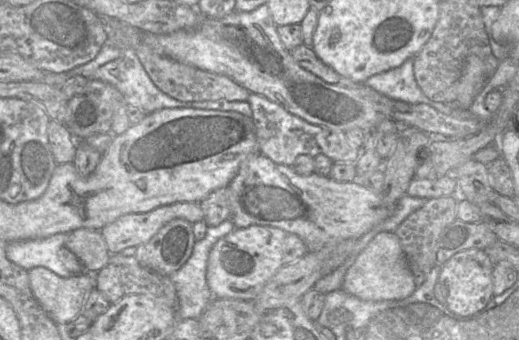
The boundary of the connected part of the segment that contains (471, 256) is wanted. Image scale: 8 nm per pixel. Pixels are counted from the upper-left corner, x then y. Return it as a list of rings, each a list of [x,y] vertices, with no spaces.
[[[468,249],[453,255],[440,268],[438,282],[443,284],[448,295],[445,306],[454,314],[467,317],[483,309],[494,296],[493,272],[494,264],[481,249]]]

